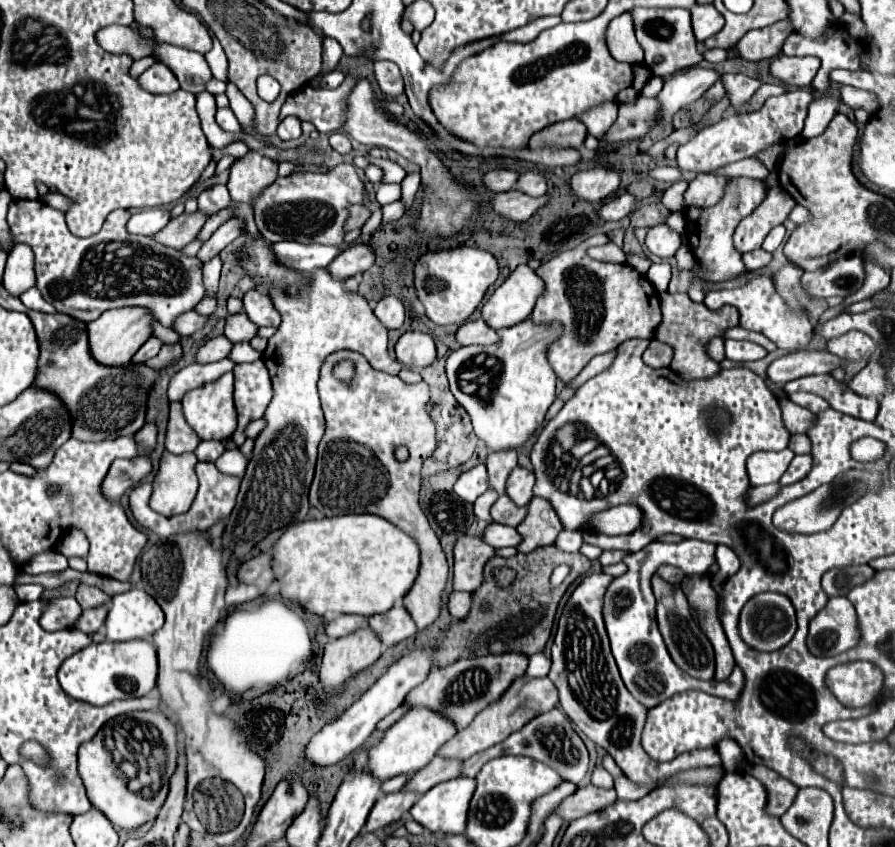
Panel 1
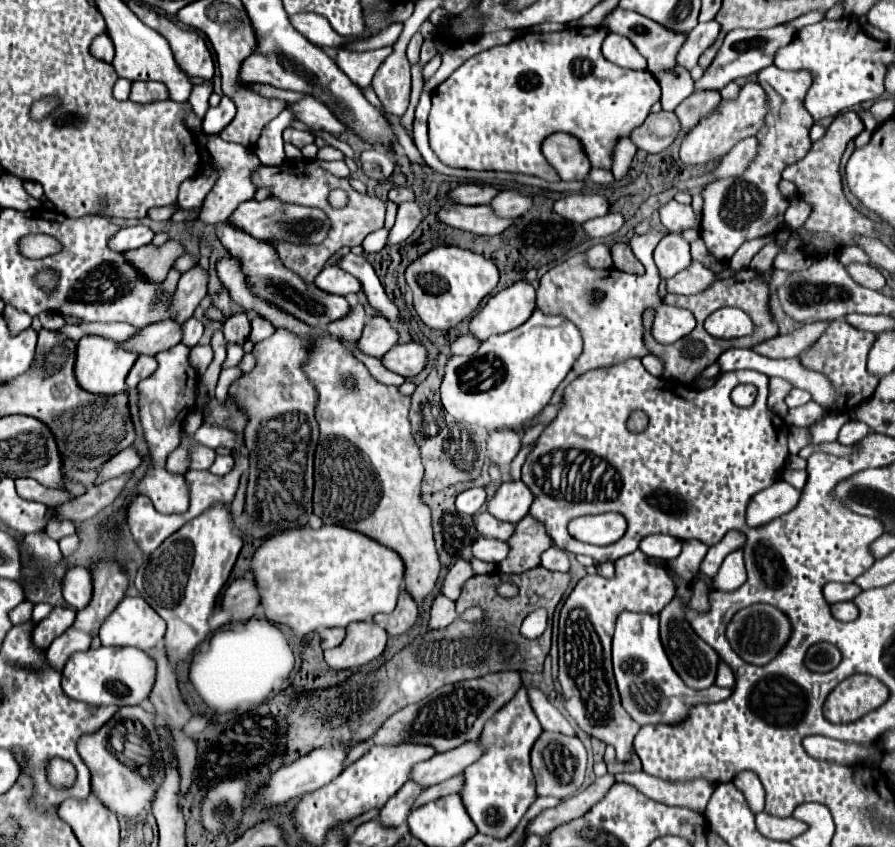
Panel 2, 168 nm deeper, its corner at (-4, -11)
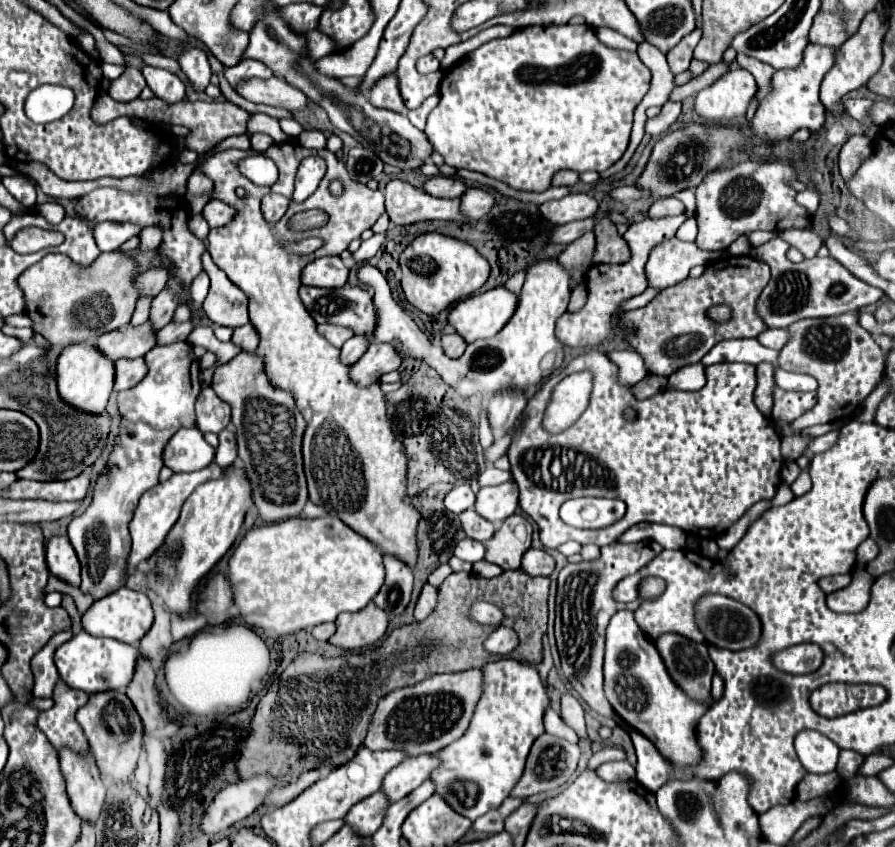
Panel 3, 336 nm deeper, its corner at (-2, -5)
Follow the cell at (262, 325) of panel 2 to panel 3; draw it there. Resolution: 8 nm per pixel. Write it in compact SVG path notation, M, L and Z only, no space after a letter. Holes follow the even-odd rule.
M246 324L246 326L240 326L240 328L234 330L232 342L236 346L240 346L244 352L254 352L256 346L258 346L258 334L256 334L252 324Z

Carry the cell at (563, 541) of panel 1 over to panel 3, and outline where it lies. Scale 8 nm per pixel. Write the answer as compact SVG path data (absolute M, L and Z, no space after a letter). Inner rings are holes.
M526 550L522 556L520 570L524 570L528 576L550 576L554 570L554 558L546 550Z

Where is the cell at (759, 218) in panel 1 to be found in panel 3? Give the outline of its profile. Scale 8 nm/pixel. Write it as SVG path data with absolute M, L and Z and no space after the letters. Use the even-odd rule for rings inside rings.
M740 236L730 248L728 248L728 252L730 254L734 254L734 256L746 256L748 252L750 252L750 244L748 244L748 238L746 236Z

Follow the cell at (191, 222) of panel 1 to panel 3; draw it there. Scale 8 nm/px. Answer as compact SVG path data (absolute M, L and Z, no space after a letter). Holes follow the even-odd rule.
M120 250L100 254L86 268L74 266L64 254L48 254L20 274L18 286L24 292L26 314L34 322L34 332L42 334L52 346L66 348L130 322L138 300L138 292L132 286L136 274L134 260L126 258Z

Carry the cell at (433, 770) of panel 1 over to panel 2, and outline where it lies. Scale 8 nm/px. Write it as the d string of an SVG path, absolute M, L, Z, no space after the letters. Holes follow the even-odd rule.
M406 782L380 810L380 816L378 820L384 824L384 826L400 826L402 822L406 822L416 798L424 792L426 788L416 784L416 782Z

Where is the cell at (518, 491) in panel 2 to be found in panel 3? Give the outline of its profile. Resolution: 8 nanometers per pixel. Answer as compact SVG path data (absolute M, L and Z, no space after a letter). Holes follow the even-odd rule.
M514 482L480 488L476 494L476 512L498 526L514 514L518 506L518 496L518 486Z

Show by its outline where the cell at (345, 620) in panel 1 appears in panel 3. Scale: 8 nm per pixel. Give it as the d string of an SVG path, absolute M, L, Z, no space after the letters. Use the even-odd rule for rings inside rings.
M334 622L318 624L318 626L314 626L314 628L312 628L312 636L314 636L316 640L328 640L328 638L334 634L334 630L336 630Z

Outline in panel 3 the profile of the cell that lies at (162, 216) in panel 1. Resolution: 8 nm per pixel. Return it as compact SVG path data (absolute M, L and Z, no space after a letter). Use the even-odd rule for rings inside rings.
M102 222L94 226L94 240L102 252L112 252L112 250L118 250L128 238L138 236L138 232L140 230L136 230L136 226Z

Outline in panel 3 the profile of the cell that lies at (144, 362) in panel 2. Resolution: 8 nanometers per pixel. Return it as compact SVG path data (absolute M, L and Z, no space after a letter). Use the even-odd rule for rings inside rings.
M144 358L136 360L116 360L114 362L114 390L122 392L134 388L146 376L146 362Z

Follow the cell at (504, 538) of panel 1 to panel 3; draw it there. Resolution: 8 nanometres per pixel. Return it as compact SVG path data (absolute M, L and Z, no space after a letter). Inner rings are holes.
M464 538L464 540L460 540L456 544L454 556L460 558L460 560L464 560L464 562L474 564L474 562L478 562L478 560L484 558L484 544L482 542L472 542L470 538Z

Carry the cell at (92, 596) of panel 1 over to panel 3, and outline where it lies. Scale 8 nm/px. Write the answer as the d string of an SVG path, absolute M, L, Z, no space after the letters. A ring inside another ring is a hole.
M52 536L46 544L48 568L54 576L80 586L80 562L68 540L68 536Z

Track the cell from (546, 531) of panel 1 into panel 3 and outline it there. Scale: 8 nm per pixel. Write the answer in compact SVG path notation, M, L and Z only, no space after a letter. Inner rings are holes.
M518 514L502 522L490 540L486 540L484 560L498 564L504 570L518 570L522 554L530 548L532 526Z

